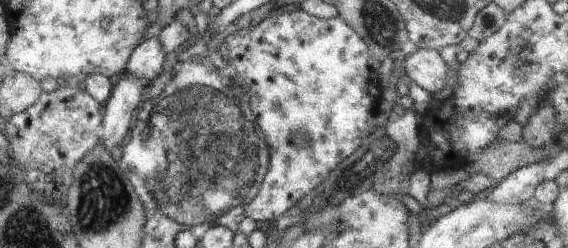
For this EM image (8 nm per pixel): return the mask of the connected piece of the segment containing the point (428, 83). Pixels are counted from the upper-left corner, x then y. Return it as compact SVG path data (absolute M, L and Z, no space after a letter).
M419 49L409 54L405 61L405 71L411 81L427 90L430 95L443 90L447 84L447 65L440 51Z

